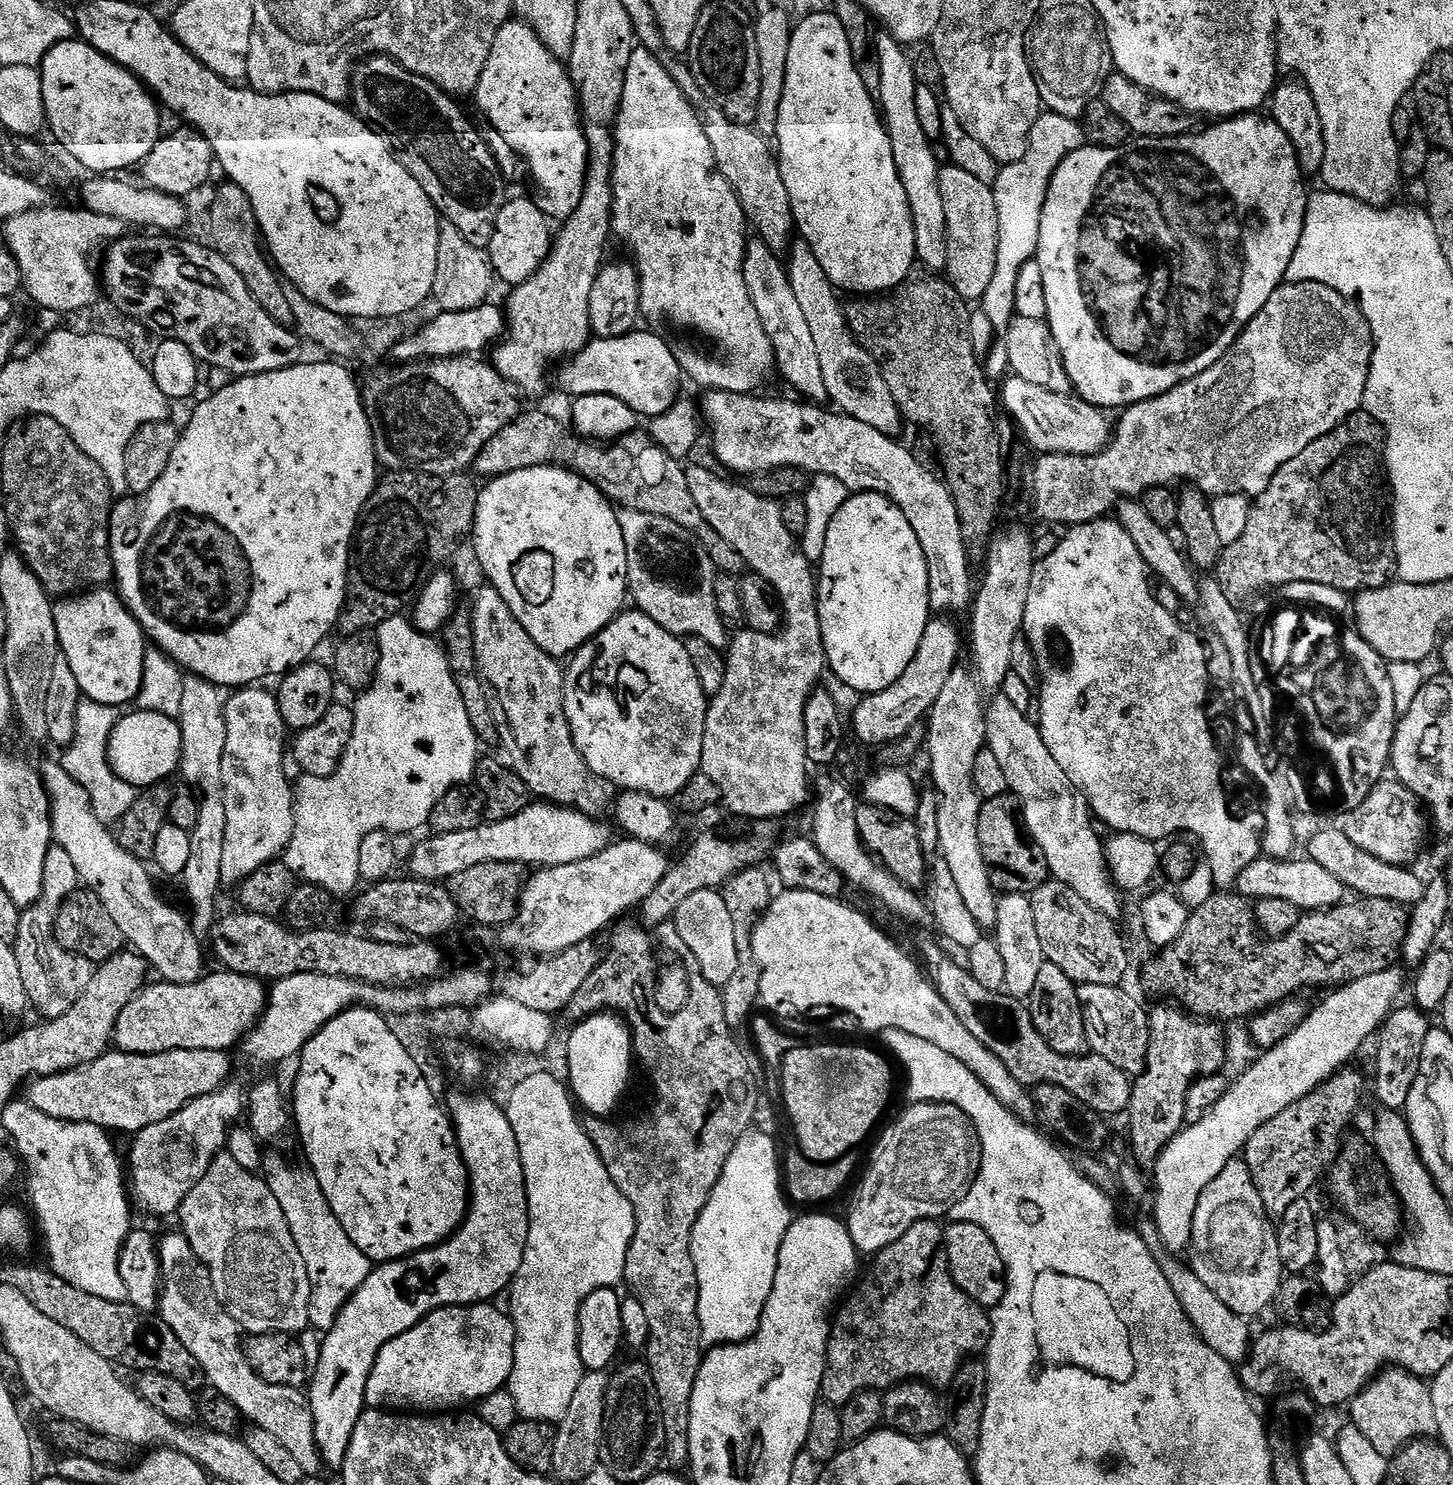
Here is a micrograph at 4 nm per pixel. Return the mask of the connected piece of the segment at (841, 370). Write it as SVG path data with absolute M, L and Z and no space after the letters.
M803 238L792 240L786 267L790 286L794 286L798 306L802 306L802 315L810 326L810 334L818 350L818 363L822 365L822 382L826 382L828 400L836 403L833 405L843 415L858 418L858 422L866 422L866 426L874 426L874 430L887 436L899 437L902 425L900 408L894 402L894 394L890 394L890 386L886 386L886 378L882 378L880 363L853 336L845 305L840 305L836 297L837 289L830 282L826 270L822 270L822 262L818 262Z

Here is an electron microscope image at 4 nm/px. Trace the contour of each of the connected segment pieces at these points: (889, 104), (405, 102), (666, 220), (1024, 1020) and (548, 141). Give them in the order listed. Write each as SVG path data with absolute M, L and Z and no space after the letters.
M890 34L883 35L877 35L874 40L882 74L878 104L882 109L882 119L892 143L896 169L900 175L902 186L906 190L906 198L910 206L917 261L927 271L940 274L948 266L946 206L942 206L942 194L940 193L941 165L936 164L936 156L932 153L933 141L929 140L928 135L925 134L922 122L918 118L918 106L916 105L918 81L909 53L906 51L905 45Z
M379 54L361 59L352 70L352 91L350 104L357 116L375 128L385 140L394 142L394 151L402 166L418 178L418 186L426 190L426 198L434 202L437 212L450 226L455 226L470 242L470 246L487 250L490 238L494 238L494 225L506 202L504 196L505 177L496 164L487 139L464 117L457 101L434 82L406 70L397 60Z
M639 46L633 47L624 93L620 99L620 111L616 113L614 121L612 231L615 239L620 239L636 255L634 263L640 275L641 313L652 312L656 320L665 316L684 328L693 328L706 339L713 340L718 347L724 348L728 355L724 361L707 360L704 356L683 357L683 375L701 384L704 390L752 394L774 372L776 356L772 353L770 338L766 338L766 330L762 330L758 310L750 298L744 277L744 208L736 199L735 190L722 178L708 180L704 172L698 173L696 180L692 181L684 180L680 172L668 176L672 172L672 164L681 168L686 175L694 175L696 168L692 164L699 160L702 167L713 167L712 148L708 145L700 113L684 97L657 56Z
M934 941L921 942L920 956L928 979L936 987L946 1006L950 1006L950 1010L958 1014L962 1026L966 1026L966 1030L970 1030L970 1034L974 1034L974 1038L978 1038L978 1042L986 1046L986 1050L990 1050L1002 1060L1006 1070L1010 1070L1010 1074L1014 1074L1020 1084L1062 1086L1062 1090L1070 1090L1070 1094L1074 1094L1078 1102L1086 1102L1090 1110L1105 1118L1123 1117L1127 1113L1133 1081L1125 1072L1118 1070L1114 1062L1106 1062L1106 1058L1095 1054L1058 1054L1058 1050L1054 1050L1054 1046L1050 1046L1050 1042L1046 1042L1046 1038L1038 1034L1032 1021L1032 1013L1025 1001L1017 1000L1004 992L986 990L986 986L981 986L968 973L963 963L955 964Z
M519 18L509 19L502 30L498 30L498 38L494 38L490 58L486 58L480 84L474 93L475 100L481 114L492 123L494 131L502 134L504 141L515 150L526 168L532 171L532 180L544 195L539 197L538 203L545 216L556 222L570 219L574 210L578 210L578 202L582 202L590 157L586 128L578 107L578 88L572 82L565 61L542 43L538 33L529 24Z

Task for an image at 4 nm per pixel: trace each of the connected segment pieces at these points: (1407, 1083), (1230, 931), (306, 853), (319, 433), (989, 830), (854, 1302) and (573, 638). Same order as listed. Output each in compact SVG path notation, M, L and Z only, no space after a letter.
M1403 1006L1393 1009L1380 1029L1376 1043L1376 1078L1374 1090L1380 1106L1387 1111L1401 1111L1407 1107L1410 1090L1417 1081L1418 1070L1421 1069L1422 1046L1425 1045L1426 1034L1432 1027L1431 1021L1420 1008Z
M1218 890L1210 898L1210 902L1191 909L1191 911L1187 913L1184 921L1184 932L1180 937L1172 944L1167 944L1165 948L1159 949L1159 951L1155 953L1155 957L1144 966L1144 984L1152 996L1158 996L1156 998L1171 998L1173 1001L1183 1005L1194 1017L1207 1018L1210 1021L1217 1022L1225 1022L1224 1020L1228 1020L1227 1022L1240 1022L1244 1020L1242 1019L1243 1016L1245 1016L1245 1018L1251 1018L1259 1013L1265 1012L1267 1008L1274 1008L1278 1004L1283 1004L1286 1000L1299 997L1301 994L1304 994L1300 992L1306 991L1307 988L1324 988L1323 990L1328 990L1333 986L1348 984L1351 980L1366 978L1366 974L1378 974L1378 970L1397 967L1398 961L1401 959L1403 943L1406 942L1409 909L1398 902L1387 901L1386 898L1363 897L1353 900L1353 904L1341 902L1337 904L1335 908L1304 912L1297 922L1297 925L1294 926L1289 933L1285 934L1285 936L1269 938L1261 931L1261 928L1256 922L1253 905L1249 903L1245 897L1232 890Z
M403 615L382 622L374 635L380 647L376 679L357 695L360 697L354 703L354 734L338 770L326 778L301 775L294 784L296 825L286 849L286 863L301 881L324 887L335 898L351 897L357 891L356 884L361 883L358 850L366 834L397 834L425 827L438 801L451 788L469 783L476 774L478 737L441 641L435 635L420 632Z
M301 362L292 365L291 368L283 368L277 372L263 372L257 376L242 376L233 379L231 384L227 384L222 390L212 392L209 400L204 400L192 412L192 417L188 420L188 425L182 428L180 432L180 440L174 446L174 454L170 454L170 462L166 466L166 470L162 474L162 478L158 478L158 482L154 482L154 486L150 490L139 494L129 495L127 498L121 499L112 510L112 525L110 526L110 550L112 551L112 571L114 573L114 584L118 589L118 595L127 608L132 611L132 617L139 622L140 627L144 629L144 635L149 641L152 640L157 649L165 652L169 658L176 664L180 665L185 673L193 676L200 676L204 680L209 680L211 684L215 684L221 690L239 690L245 686L256 686L268 675L283 677L285 674L298 667L300 664L309 663L313 659L312 656L316 652L316 647L331 634L340 623L340 613L343 612L345 603L348 599L348 570L350 561L354 555L354 537L358 531L360 517L366 506L366 502L372 496L372 492L376 489L378 483L378 475L376 476L376 468L378 469L378 461L376 459L376 436L372 433L372 424L368 421L368 415L364 409L364 401L362 399L362 388L352 377L350 367L340 362L328 362L332 364L307 364Z
M995 796L981 803L978 842L982 846L982 858L988 867L988 877L997 893L1030 894L1050 879L1046 854L1042 854L1042 850L1025 828L1020 802L1015 796Z
M919 1220L898 1238L898 1242L875 1253L872 1269L865 1274L864 1281L862 1276L855 1285L856 1293L843 1301L844 1309L835 1313L828 1334L828 1365L824 1368L822 1389L827 1403L843 1406L854 1394L887 1390L909 1378L923 1380L937 1390L944 1390L965 1361L975 1357L975 1352L985 1351L992 1334L989 1313L954 1282L944 1245L944 1230L945 1225L940 1220Z
M534 466L530 470L514 470L514 474L498 476L487 481L488 484L479 489L476 497L476 517L472 527L470 544L476 547L476 560L480 563L482 571L488 575L487 583L510 606L514 618L522 622L526 634L538 642L546 654L557 658L568 658L577 652L580 647L588 640L592 640L603 628L615 620L625 607L624 599L629 599L628 590L628 563L626 562L626 538L622 538L622 526L617 509L612 501L605 498L589 480L583 480L576 472L569 472L567 468L558 468L555 466Z

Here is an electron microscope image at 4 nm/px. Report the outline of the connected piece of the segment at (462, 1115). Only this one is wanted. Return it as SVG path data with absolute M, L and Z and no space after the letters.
M472 1090L460 1091L464 1092L450 1093L448 1100L446 1096L446 1111L452 1117L456 1141L468 1168L468 1215L464 1217L463 1224L436 1247L373 1267L366 1282L358 1286L356 1293L338 1314L332 1329L323 1333L321 1354L311 1373L306 1395L314 1414L314 1436L325 1469L343 1469L346 1450L350 1450L350 1438L354 1438L354 1426L358 1426L358 1418L366 1411L366 1382L374 1370L374 1362L382 1346L410 1330L437 1308L458 1308L465 1304L491 1302L500 1290L511 1289L512 1280L522 1266L528 1241L528 1195L518 1138L514 1138L514 1126L510 1126L507 1111L501 1105L499 1108L490 1097L475 1096Z

